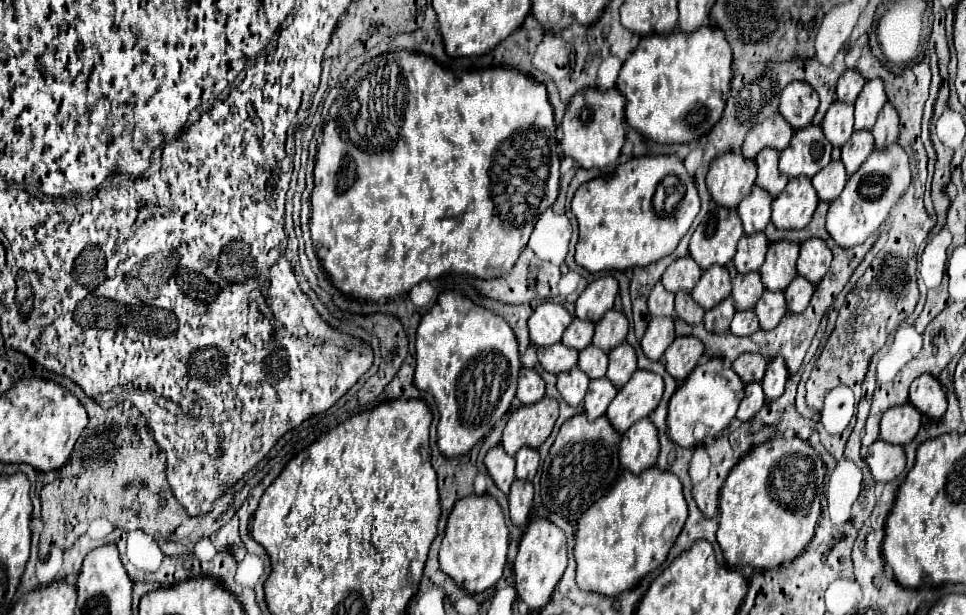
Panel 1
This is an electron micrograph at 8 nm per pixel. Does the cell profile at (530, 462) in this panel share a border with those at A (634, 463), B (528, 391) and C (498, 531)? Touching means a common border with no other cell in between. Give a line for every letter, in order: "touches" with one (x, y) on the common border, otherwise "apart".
A: apart
B: apart
C: apart

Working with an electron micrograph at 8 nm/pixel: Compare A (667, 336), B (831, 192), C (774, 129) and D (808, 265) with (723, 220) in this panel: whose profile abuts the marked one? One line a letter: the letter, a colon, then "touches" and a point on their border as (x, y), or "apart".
A: apart
B: apart
C: apart
D: apart

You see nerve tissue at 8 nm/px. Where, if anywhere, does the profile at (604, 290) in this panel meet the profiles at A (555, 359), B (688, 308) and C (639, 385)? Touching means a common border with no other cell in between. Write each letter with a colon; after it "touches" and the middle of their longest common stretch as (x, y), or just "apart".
A: apart
B: apart
C: apart

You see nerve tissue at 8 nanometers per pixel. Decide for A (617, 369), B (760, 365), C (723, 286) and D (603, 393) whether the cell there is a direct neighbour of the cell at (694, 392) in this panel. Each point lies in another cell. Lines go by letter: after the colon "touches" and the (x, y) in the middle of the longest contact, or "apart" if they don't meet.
A: apart
B: touches (737, 374)
C: apart
D: apart

